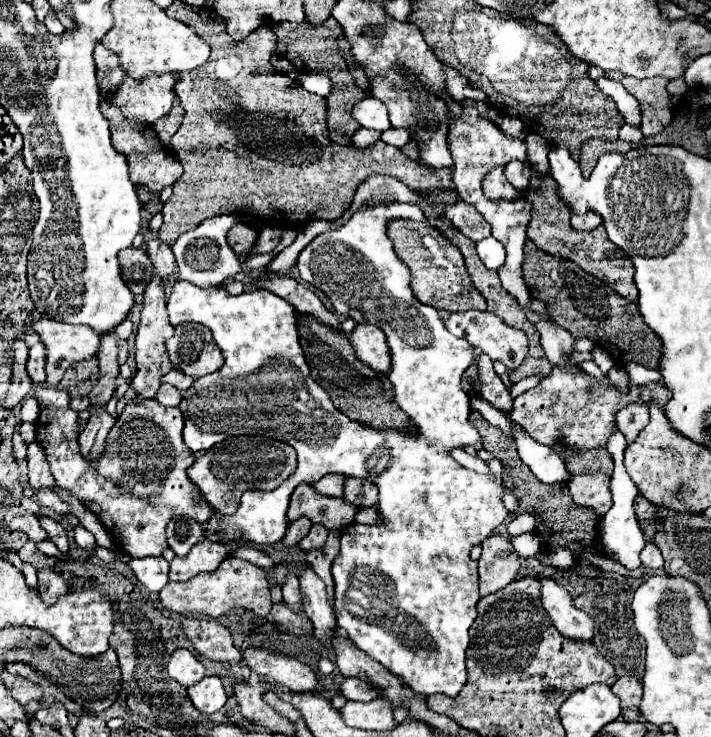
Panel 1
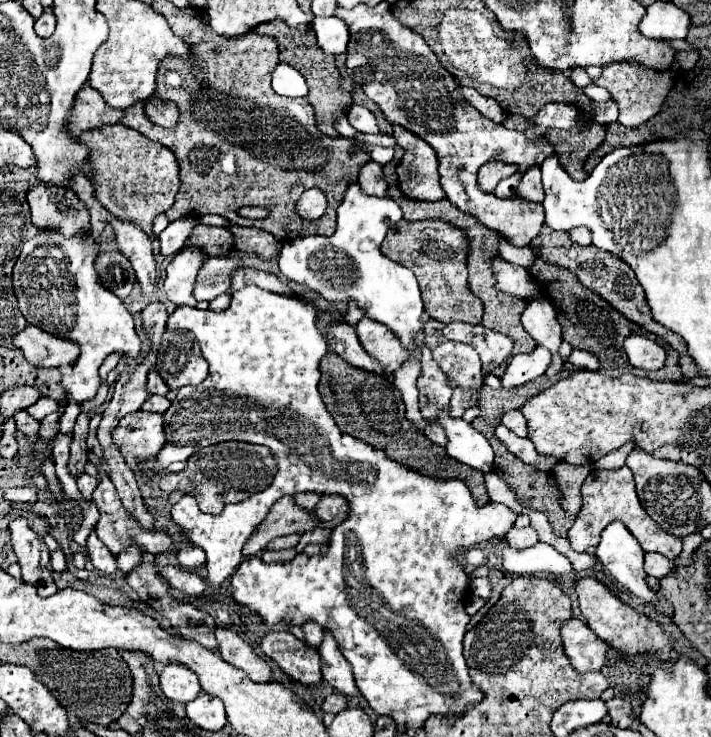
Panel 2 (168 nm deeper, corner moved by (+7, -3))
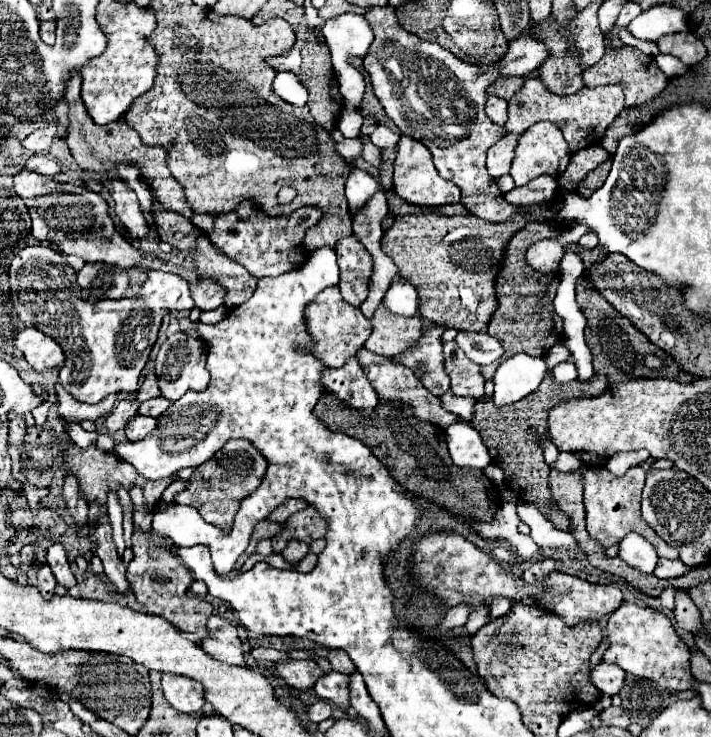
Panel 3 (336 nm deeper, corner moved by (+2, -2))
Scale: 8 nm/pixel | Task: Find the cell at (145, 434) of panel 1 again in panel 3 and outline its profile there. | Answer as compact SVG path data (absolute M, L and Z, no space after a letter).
M134 415L134 419L130 419L130 423L124 429L124 435L128 441L138 441L144 439L150 431L154 431L154 427L156 427L156 419Z

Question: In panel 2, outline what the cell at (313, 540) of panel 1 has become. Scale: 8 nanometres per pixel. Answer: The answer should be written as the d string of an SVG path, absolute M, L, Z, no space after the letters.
M295 548L281 551L265 550L265 552L261 554L261 558L263 558L265 562L287 562L292 560L295 557L295 554L297 554Z

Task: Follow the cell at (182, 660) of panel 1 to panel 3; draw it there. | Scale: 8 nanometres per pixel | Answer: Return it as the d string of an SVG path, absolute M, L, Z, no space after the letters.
M162 675L162 689L168 703L180 713L196 713L204 705L202 683L194 679L182 679L178 675Z

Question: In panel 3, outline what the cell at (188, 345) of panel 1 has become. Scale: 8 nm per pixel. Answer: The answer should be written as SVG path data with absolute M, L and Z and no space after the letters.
M186 333L170 335L158 351L154 373L158 377L158 387L162 391L162 397L170 401L180 399L186 391L204 391L210 381L210 375L206 373L206 345L198 339L188 337Z

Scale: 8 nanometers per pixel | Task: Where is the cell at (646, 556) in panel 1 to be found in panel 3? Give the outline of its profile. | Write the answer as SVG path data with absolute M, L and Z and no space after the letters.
M660 559L654 569L654 575L660 579L676 579L676 577L682 577L686 571L688 571L688 567L680 559L674 559L674 561Z

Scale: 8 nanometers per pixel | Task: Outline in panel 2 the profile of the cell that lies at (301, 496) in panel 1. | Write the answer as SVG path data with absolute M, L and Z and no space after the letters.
M291 496L281 498L273 504L271 512L263 520L263 524L253 532L249 542L243 548L243 556L257 556L257 552L265 550L267 544L279 536L295 534L295 532L311 532L317 524L313 524L313 512L305 508L297 508Z

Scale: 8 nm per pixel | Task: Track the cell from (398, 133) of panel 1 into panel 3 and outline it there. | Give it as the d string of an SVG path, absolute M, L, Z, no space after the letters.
M378 125L376 131L370 135L370 141L372 141L376 147L380 147L380 149L396 147L398 139L400 139L400 133L394 133L394 131L390 131L388 127L384 127L384 125Z

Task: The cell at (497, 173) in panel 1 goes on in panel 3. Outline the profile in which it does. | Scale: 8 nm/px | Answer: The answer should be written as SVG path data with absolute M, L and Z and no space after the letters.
M530 77L530 79L524 81L524 85L508 101L508 121L504 125L506 135L504 135L504 139L500 139L498 143L494 143L490 147L490 151L488 151L488 171L494 179L506 175L510 171L510 165L512 165L512 159L514 159L514 149L516 149L520 135L538 121L556 123L562 129L570 151L576 153L584 147L598 145L604 137L604 131L620 115L622 109L624 109L624 93L622 93L622 87L618 87L618 85L604 85L604 87L594 87L594 89L584 87L582 91L578 91L574 95L558 97L558 95L550 93L542 85L542 81Z

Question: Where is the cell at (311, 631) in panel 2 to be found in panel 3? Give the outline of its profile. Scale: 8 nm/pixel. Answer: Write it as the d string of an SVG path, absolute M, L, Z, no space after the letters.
M330 651L330 655L328 655L328 661L332 663L332 667L334 667L334 671L338 671L338 673L344 673L344 675L352 675L354 671L356 671L356 667L354 667L354 663L344 655L344 651Z

